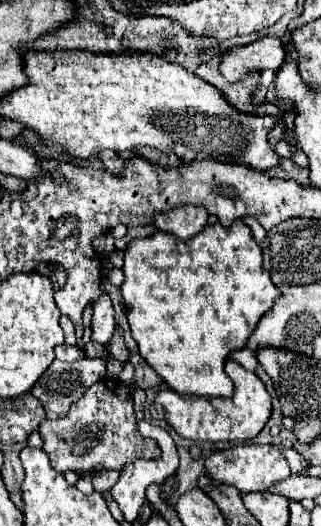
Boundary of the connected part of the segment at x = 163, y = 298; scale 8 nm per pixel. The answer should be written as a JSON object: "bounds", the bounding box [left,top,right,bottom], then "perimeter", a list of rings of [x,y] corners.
{"bounds":[121,220,279,396],"perimeter":[[[235,220],[229,228],[217,224],[207,224],[203,228],[201,234],[189,238],[189,240],[179,240],[173,234],[167,232],[157,232],[153,236],[147,238],[137,238],[131,240],[127,250],[125,250],[125,264],[123,264],[123,272],[125,272],[125,282],[121,286],[123,298],[125,298],[125,306],[127,306],[127,318],[129,318],[129,328],[131,328],[131,336],[137,342],[139,354],[149,362],[149,366],[163,378],[163,382],[179,392],[179,394],[193,394],[193,396],[233,396],[233,382],[231,378],[225,374],[223,366],[225,366],[225,358],[229,352],[237,350],[237,348],[245,348],[247,338],[251,336],[251,332],[255,330],[259,318],[271,310],[271,306],[275,304],[275,300],[279,298],[279,290],[273,286],[269,272],[263,270],[263,258],[261,258],[261,248],[253,238],[251,228],[243,222],[243,220]]]}

